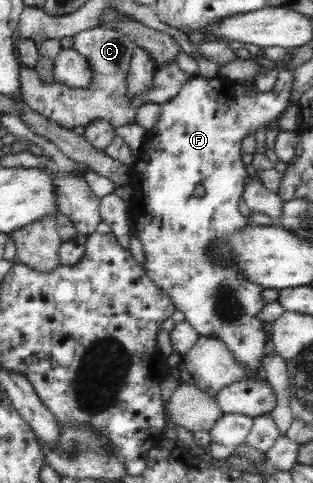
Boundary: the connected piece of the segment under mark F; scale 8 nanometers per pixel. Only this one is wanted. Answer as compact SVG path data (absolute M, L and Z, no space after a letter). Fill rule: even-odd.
M278 69L277 83L273 89L265 93L256 93L254 85L247 85L243 82L231 81L228 79L217 79L215 78L204 78L199 75L195 79L192 79L187 83L173 99L169 99L165 103L161 104L161 115L157 125L155 127L146 130L146 139L145 145L143 145L141 155L139 158L135 159L136 162L131 167L130 172L130 183L129 185L134 190L132 195L132 200L129 203L129 216L130 223L136 232L137 237L142 243L143 253L145 254L146 259L146 274L152 279L152 281L163 291L167 297L172 299L172 302L175 304L176 309L183 311L185 314L186 320L197 330L199 335L205 335L209 337L218 337L227 345L227 347L234 353L236 359L244 363L244 366L251 371L251 375L259 375L258 380L242 380L232 383L227 387L222 387L217 394L215 395L215 400L219 404L219 407L223 410L224 414L230 414L231 412L236 414L245 414L251 416L252 418L260 416L261 414L267 413L267 411L272 411L275 407L275 391L271 387L271 384L267 382L266 378L261 376L261 366L259 364L259 359L264 356L263 354L263 345L265 345L265 340L267 340L267 334L264 331L265 323L259 322L255 315L258 311L261 311L263 307L263 300L261 300L261 292L264 291L263 287L258 287L255 283L250 283L243 278L243 274L239 273L237 268L233 266L215 266L211 260L209 260L209 254L207 254L207 245L211 245L215 239L221 239L221 235L229 233L229 231L237 232L240 229L243 229L245 225L248 225L247 220L241 214L239 207L239 199L241 199L241 194L246 188L245 180L248 178L248 174L245 171L245 164L241 160L240 151L242 151L242 138L245 137L245 133L255 133L259 127L267 125L267 123L275 120L285 109L287 109L291 104L295 103L292 101L292 91L294 83L294 71L291 69ZM197 187L201 188L201 195L195 194Z

